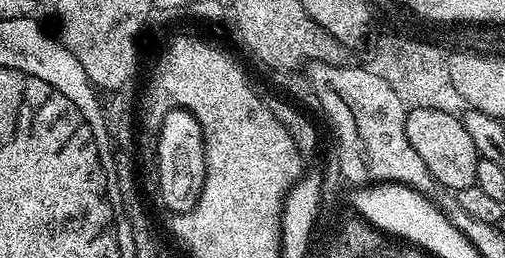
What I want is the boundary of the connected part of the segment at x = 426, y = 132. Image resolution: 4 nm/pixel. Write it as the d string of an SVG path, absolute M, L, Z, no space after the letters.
M410 108L405 114L405 129L407 142L415 154L423 158L427 170L431 170L434 180L442 189L456 190L477 183L475 166L479 157L460 115L437 109Z

